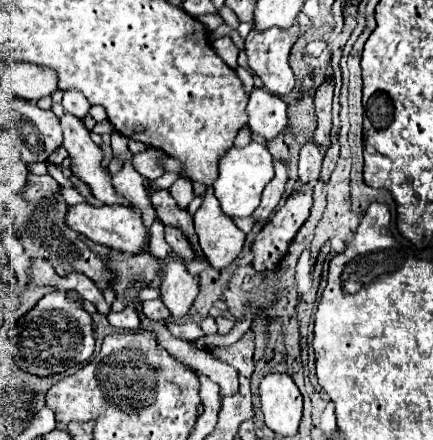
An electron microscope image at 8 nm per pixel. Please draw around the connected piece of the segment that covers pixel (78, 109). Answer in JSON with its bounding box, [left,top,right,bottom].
[62,90,90,118]

